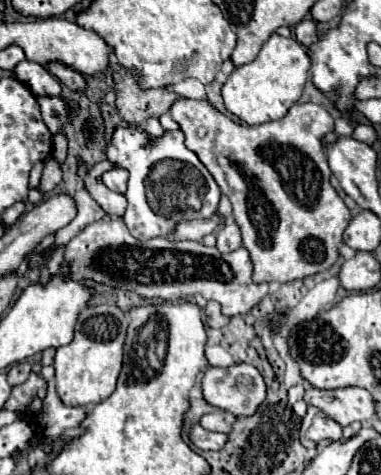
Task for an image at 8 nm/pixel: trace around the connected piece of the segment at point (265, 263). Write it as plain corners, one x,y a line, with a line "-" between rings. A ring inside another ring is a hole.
181,98
171,106
171,116
185,132
185,144
189,150
199,156
233,204
233,216
241,228
243,246
249,250
253,262
253,282
283,284
301,280
325,272
337,262
339,248
343,244
341,236
351,212
329,182
329,164
321,138
334,131
334,119
323,106
293,104
281,120
259,126
241,126
215,110
207,100

